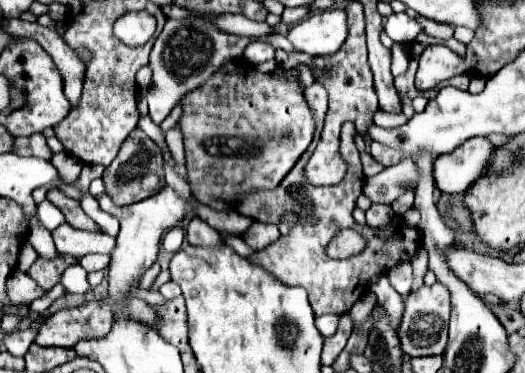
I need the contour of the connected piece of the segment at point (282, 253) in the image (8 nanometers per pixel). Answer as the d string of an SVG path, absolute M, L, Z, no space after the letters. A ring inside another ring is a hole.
M313 82L305 90L305 96L309 100L309 106L311 106L313 118L315 118L315 136L313 136L311 146L307 148L307 152L299 158L295 168L283 178L283 182L275 190L255 190L255 192L241 196L237 202L237 210L241 214L251 216L253 220L271 222L271 224L283 222L283 214L287 210L291 210L293 214L303 212L303 222L299 222L299 226L295 226L295 230L291 230L289 235L281 236L273 245L256 251L249 260L263 266L265 270L269 270L273 276L277 276L287 286L303 286L309 294L309 304L317 316L345 314L359 300L365 284L375 274L379 274L379 270L389 272L393 266L397 266L401 262L413 262L421 250L421 238L419 238L417 226L405 222L401 216L395 216L387 226L381 226L381 228L369 228L369 226L357 226L357 224L353 226L351 212L355 208L357 198L362 194L364 174L361 160L359 160L359 150L353 142L357 132L351 122L347 122L343 126L343 134L341 134L339 152L341 152L341 158L347 162L347 174L345 174L343 182L339 182L335 186L313 186L311 182L307 182L305 164L309 162L309 158L319 142L323 118L327 112L327 90L321 84ZM341 228L355 228L357 232L361 232L367 240L367 248L361 254L351 256L347 260L331 260L325 254L325 248L327 248L329 240L335 236L335 232Z

